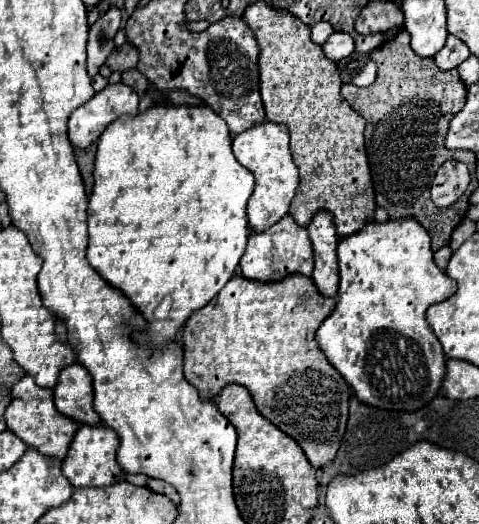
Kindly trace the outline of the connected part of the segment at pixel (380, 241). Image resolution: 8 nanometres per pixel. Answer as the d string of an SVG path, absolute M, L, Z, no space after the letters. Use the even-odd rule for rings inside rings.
M414 218L390 220L386 224L366 224L360 232L340 240L338 264L338 304L316 332L316 342L324 350L328 362L340 370L342 378L356 392L356 398L366 406L396 412L416 412L428 406L442 388L442 380L446 376L446 356L426 320L426 310L432 304L450 298L458 288L456 282L434 264L428 232L414 222Z

